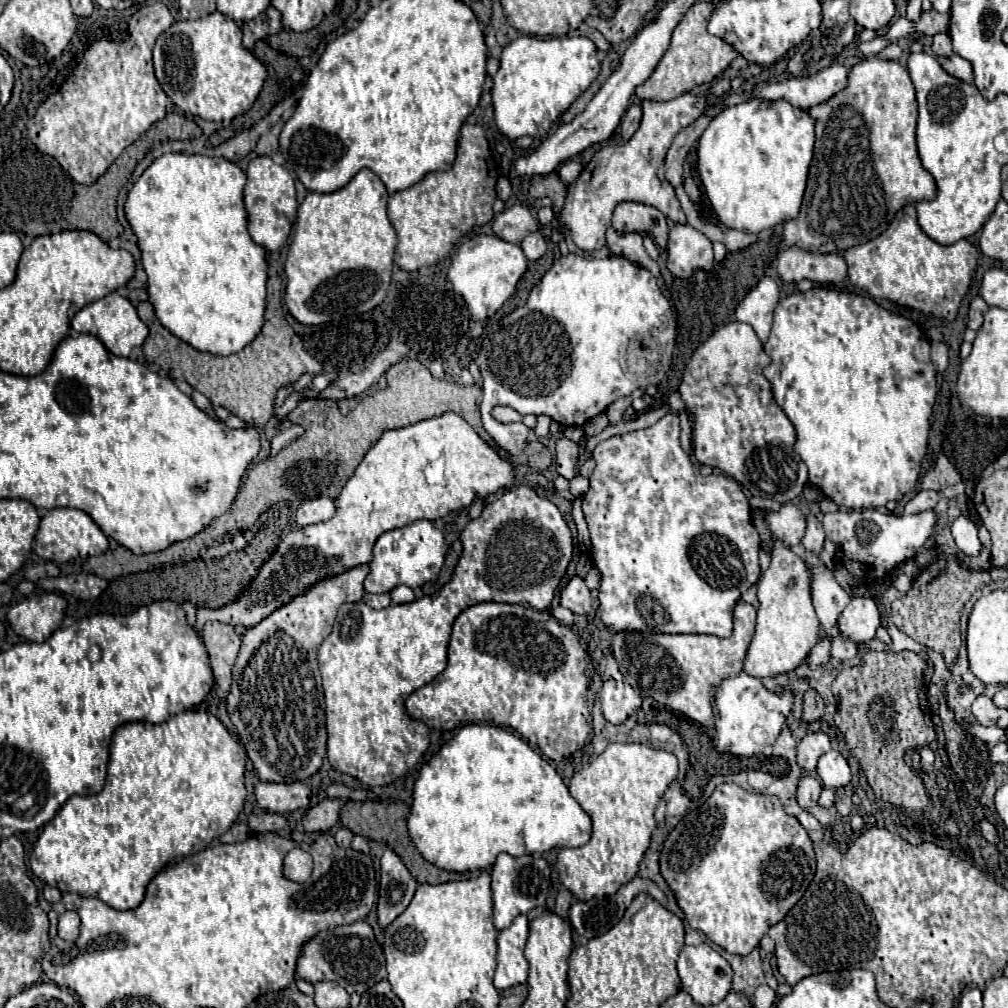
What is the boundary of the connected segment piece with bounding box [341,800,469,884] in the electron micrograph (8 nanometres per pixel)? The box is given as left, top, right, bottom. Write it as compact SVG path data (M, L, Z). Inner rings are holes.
M349 800L343 810L341 810L341 824L347 826L353 834L361 834L365 838L371 838L375 842L385 842L387 846L395 848L399 852L403 864L407 864L409 872L415 876L419 884L441 884L441 882L451 882L451 880L463 880L469 878L469 874L459 874L459 872L447 872L439 870L431 862L427 862L415 848L409 832L407 832L407 816L409 816L409 806L403 802L387 802L387 800L365 800L365 802L353 802Z

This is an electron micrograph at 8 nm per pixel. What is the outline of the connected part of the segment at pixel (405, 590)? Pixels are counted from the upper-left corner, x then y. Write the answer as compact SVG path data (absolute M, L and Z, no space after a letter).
M397 586L389 594L391 594L391 600L395 604L405 604L405 602L413 602L415 600L415 594L413 594L413 590L409 586Z

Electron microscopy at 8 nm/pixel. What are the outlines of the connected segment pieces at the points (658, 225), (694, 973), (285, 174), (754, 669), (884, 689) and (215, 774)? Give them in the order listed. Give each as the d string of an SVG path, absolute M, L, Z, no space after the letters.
M639 202L619 204L619 208L615 208L613 212L613 228L621 234L645 232L655 240L659 248L667 246L667 234L669 234L667 218L663 216L663 212L647 204L639 204Z
M709 944L685 946L677 960L681 988L701 1006L719 1004L731 990L733 970Z
M257 156L247 166L247 184L245 184L245 206L249 212L249 232L255 244L265 246L269 252L279 250L293 228L297 216L297 198L295 182L285 166L275 164L269 156Z
M775 542L771 566L759 580L759 610L753 642L747 652L745 672L755 678L775 678L793 672L801 666L811 648L821 640L821 624L811 604L811 570L809 566L783 544Z
M865 652L863 664L843 668L831 690L837 700L835 726L845 736L875 796L905 810L925 810L929 794L921 778L905 764L905 752L931 744L937 734L923 694L925 660L915 652Z
M185 710L163 724L129 722L115 730L107 782L99 794L71 796L57 816L43 828L31 856L33 874L59 888L79 896L93 896L115 910L133 910L145 898L145 888L165 866L193 856L237 820L245 802L243 772L247 754L227 728L209 712Z

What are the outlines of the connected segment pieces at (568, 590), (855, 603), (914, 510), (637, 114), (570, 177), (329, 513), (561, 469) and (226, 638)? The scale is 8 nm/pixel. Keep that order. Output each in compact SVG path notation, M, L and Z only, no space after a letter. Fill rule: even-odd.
M575 576L561 592L561 606L569 608L573 614L589 614L591 612L591 594L585 586L583 578Z
M853 596L839 618L839 626L843 632L847 632L847 638L855 640L857 644L875 638L875 632L881 626L881 614L875 600Z
M921 490L915 498L911 498L911 500L905 504L905 512L907 512L907 514L919 514L919 512L923 512L923 510L935 508L937 502L939 502L939 494L937 494L937 492Z
M631 104L627 108L627 112L623 114L623 120L621 120L621 136L623 136L623 140L629 140L635 134L635 130L641 124L641 116L643 116L643 112L641 112L639 104Z
M567 160L567 162L563 162L563 164L559 166L559 176L561 176L561 180L569 186L569 184L579 176L581 170L583 170L581 162L577 162L577 160Z
M315 498L315 500L303 502L297 508L295 522L297 522L297 526L309 526L309 524L325 522L325 520L333 518L335 510L337 510L335 500L331 500L331 498Z
M567 438L557 440L557 454L555 454L557 472L567 480L571 480L575 476L577 462L579 462L579 444Z
M207 622L203 628L203 642L211 660L215 682L221 690L227 692L231 688L231 670L241 648L241 638L243 634L237 632L231 624Z

